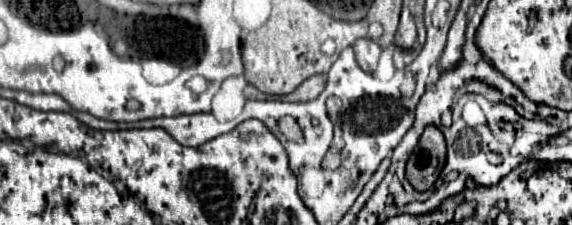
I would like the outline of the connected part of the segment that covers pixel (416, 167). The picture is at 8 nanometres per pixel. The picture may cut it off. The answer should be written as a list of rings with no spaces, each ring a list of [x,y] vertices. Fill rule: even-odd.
[[[427,128],[409,156],[407,162],[407,178],[411,186],[419,192],[429,190],[435,180],[439,178],[443,166],[447,160],[447,148],[445,148],[445,138],[437,128]]]

